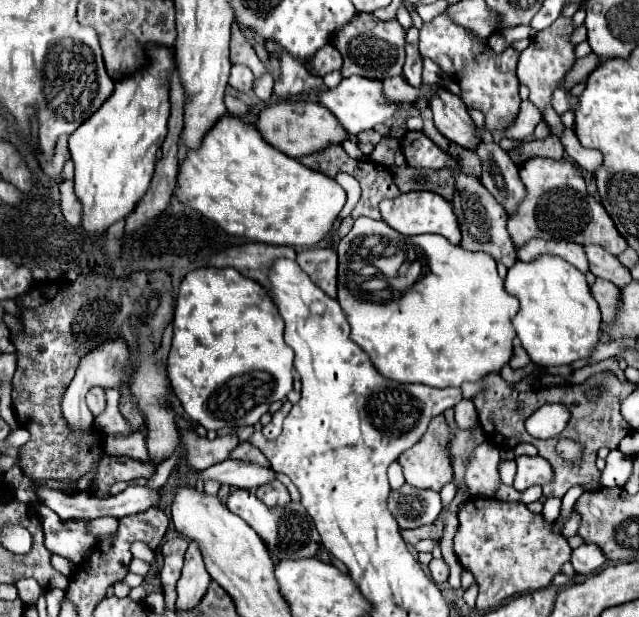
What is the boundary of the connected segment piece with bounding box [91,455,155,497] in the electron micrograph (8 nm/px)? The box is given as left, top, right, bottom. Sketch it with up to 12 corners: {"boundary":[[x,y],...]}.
{"boundary":[[105,455],[91,491],[109,497],[117,481],[149,479],[153,465]]}

